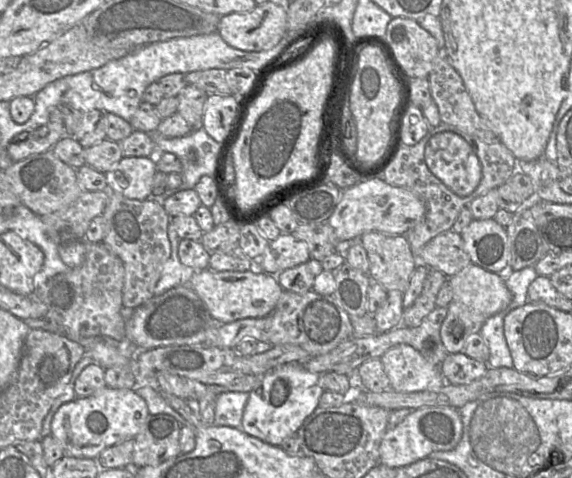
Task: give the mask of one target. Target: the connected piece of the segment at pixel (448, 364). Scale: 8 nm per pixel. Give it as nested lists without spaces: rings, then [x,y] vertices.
[[[463,353],[448,354],[440,365],[445,382],[464,385],[478,379],[488,369],[487,363],[477,361]]]

